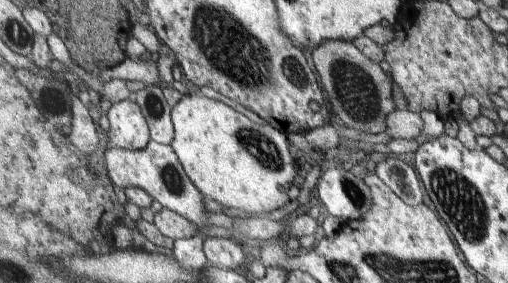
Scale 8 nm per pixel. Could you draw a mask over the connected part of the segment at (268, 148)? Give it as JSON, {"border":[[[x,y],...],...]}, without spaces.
{"border":[[[198,88],[186,93],[172,108],[172,122],[176,134],[171,146],[185,173],[204,196],[225,208],[262,217],[290,204],[289,190],[303,175],[295,156],[291,156],[285,132],[267,122],[253,122],[225,102],[203,96]]]}

